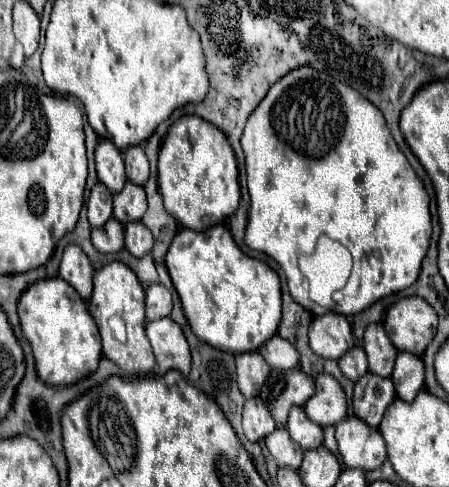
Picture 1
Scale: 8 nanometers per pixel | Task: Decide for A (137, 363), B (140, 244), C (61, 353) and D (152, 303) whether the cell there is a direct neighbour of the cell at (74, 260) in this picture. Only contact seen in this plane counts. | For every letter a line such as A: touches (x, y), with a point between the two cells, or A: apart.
A: touches (93, 286)
B: apart
C: touches (73, 287)
D: apart

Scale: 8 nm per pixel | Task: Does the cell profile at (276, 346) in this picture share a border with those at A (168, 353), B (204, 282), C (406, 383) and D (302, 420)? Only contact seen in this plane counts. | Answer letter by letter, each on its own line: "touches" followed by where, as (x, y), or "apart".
A: apart
B: touches (266, 342)
C: apart
D: apart

